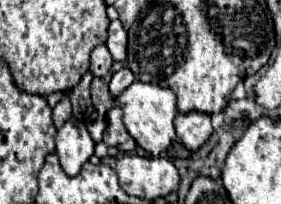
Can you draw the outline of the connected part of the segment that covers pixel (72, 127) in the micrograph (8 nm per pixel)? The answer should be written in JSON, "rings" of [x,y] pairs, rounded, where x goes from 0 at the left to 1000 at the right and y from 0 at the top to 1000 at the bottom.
{"rings":[[[246,583],[196,662],[196,750],[210,760],[224,838],[260,868],[281,848],[288,809],[335,755],[338,701],[302,623],[274,583]]]}

